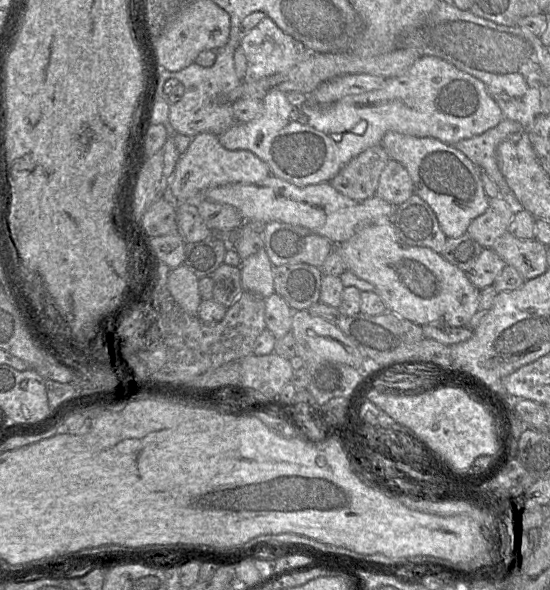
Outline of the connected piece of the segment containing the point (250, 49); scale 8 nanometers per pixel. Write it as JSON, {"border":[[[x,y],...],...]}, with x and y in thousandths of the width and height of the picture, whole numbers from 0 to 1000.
{"border":[[[487,27],[476,32],[467,44],[458,47],[447,58],[440,59],[436,66],[436,78],[440,80],[449,100],[447,124],[444,132],[440,134],[440,139],[447,141],[462,139],[478,131],[518,122],[547,105],[560,93],[560,90],[576,90],[562,88],[560,83],[545,69],[538,68],[536,64],[511,51]]]}

